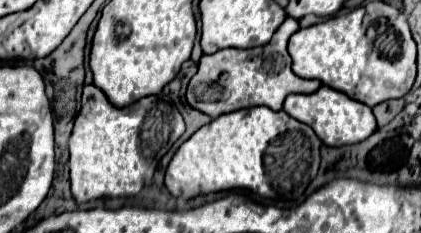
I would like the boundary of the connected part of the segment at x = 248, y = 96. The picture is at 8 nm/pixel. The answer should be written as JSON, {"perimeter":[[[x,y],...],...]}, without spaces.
{"perimeter":[[[285,18],[285,22],[277,28],[273,38],[265,46],[257,46],[249,50],[225,48],[211,56],[201,56],[199,70],[187,86],[189,106],[203,114],[209,114],[211,118],[217,118],[221,114],[229,114],[229,112],[235,112],[241,108],[253,108],[253,106],[267,106],[271,110],[281,110],[283,100],[289,94],[315,92],[321,86],[319,80],[303,80],[295,76],[291,70],[287,40],[299,28],[301,26],[295,18]]]}

